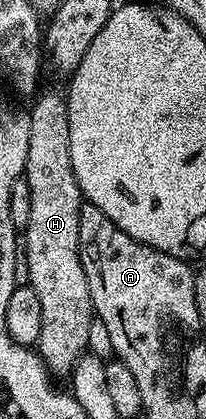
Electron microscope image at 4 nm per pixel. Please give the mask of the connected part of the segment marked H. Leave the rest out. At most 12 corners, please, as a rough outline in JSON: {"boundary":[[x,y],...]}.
{"boundary":[[38,93],[23,177],[36,351],[72,375],[95,321],[79,260],[69,104]]}

